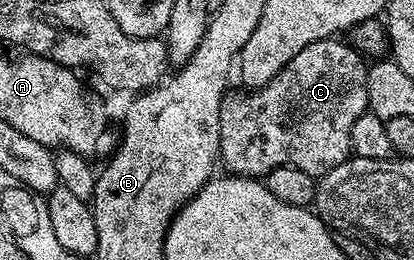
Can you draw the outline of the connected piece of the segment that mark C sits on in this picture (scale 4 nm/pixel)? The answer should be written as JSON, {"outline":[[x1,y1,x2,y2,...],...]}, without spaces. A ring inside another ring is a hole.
{"outline":[[323,38,316,43,314,52,305,52,294,56,290,64,286,64,277,72,268,85,261,86,249,100,244,94,229,93,220,103,220,153,218,162,225,166,229,175,237,178,255,178,267,176,279,166,293,166,317,180,326,172,338,168,352,154,350,144,350,128,354,128,354,120,368,110,366,96,366,76,368,66,359,50,353,50,347,41,336,38],[252,114,284,114,284,128,274,120,274,136,260,136,260,124,252,118]]}

